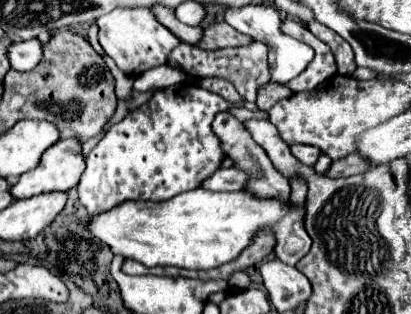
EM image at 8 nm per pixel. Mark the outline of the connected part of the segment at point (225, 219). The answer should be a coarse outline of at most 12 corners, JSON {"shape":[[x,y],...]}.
{"shape":[[246,191],[124,201],[84,227],[146,267],[214,269],[276,235],[296,265],[304,211]]}

